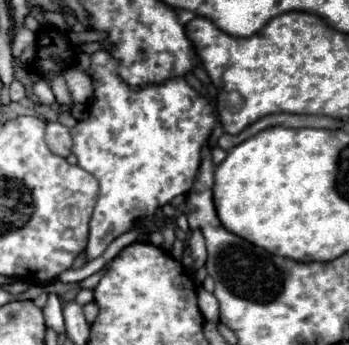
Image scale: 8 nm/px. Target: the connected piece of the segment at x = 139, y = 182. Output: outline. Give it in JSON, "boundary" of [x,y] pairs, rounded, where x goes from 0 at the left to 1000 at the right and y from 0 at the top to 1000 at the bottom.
{"boundary":[[[307,148],[266,154],[261,217],[272,281],[255,304],[255,345],[203,374],[209,443],[226,484],[284,519],[289,542],[255,641],[244,722],[255,757],[295,739],[330,687],[375,664],[381,641],[438,629],[450,600],[553,542],[570,501],[576,432],[622,351],[610,299],[524,223],[381,258],[341,223],[341,177]]]}

